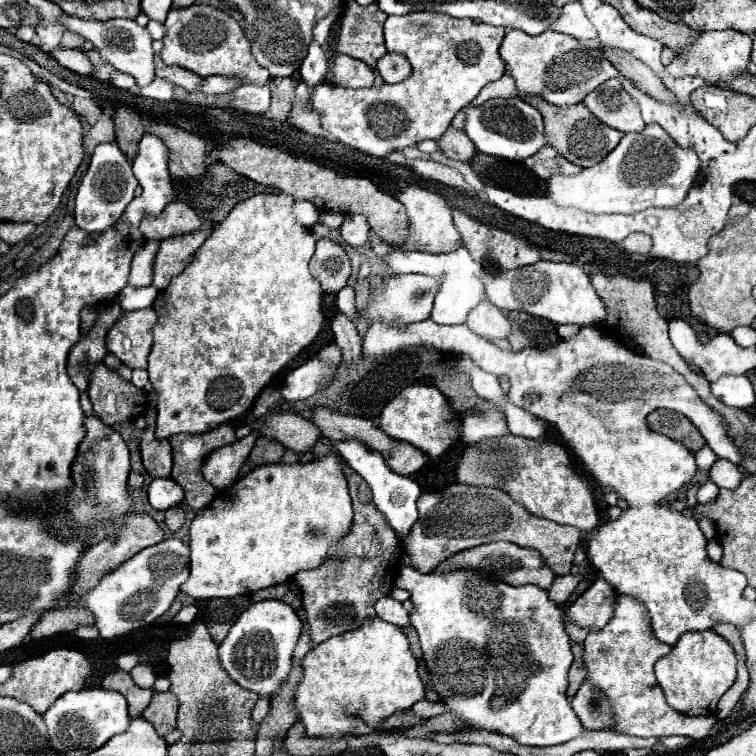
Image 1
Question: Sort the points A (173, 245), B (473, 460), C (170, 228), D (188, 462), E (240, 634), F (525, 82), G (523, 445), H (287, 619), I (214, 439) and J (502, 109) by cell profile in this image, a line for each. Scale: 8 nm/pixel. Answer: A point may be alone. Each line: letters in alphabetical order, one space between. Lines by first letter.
A
B G
C
D I
E H
F
J

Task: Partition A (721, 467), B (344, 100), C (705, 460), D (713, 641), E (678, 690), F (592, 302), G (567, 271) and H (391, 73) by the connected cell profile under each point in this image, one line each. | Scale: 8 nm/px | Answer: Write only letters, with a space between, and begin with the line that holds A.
A
B
C
D E
F G
H

